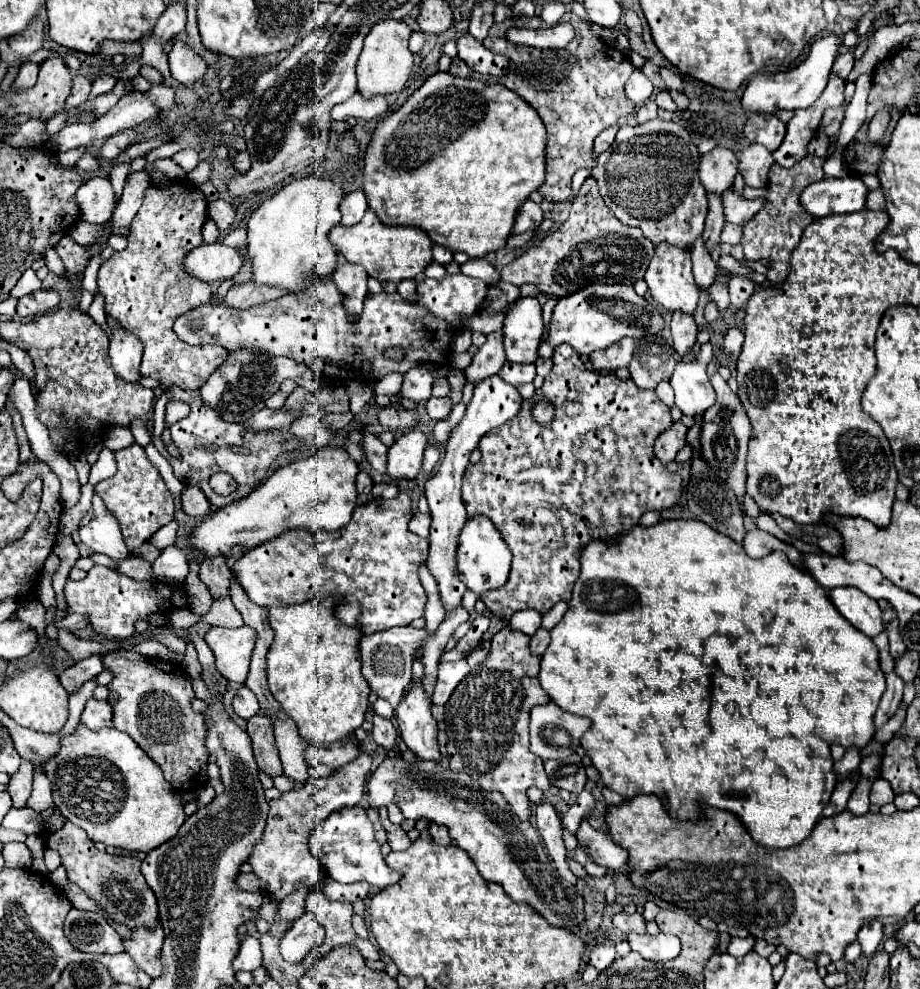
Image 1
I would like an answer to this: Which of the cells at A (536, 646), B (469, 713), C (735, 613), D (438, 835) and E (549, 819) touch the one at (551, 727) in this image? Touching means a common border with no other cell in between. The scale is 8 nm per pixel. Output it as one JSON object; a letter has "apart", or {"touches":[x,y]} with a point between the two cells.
{"A":"apart","B":{"touches":[529,746]},"C":{"touches":[574,714]},"D":"apart","E":"apart"}

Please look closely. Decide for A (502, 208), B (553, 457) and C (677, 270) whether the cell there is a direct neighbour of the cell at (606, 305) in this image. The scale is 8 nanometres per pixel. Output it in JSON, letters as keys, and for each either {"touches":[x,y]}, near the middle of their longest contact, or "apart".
{"A":"apart","B":{"touches":[567,344]},"C":{"touches":[655,303]}}

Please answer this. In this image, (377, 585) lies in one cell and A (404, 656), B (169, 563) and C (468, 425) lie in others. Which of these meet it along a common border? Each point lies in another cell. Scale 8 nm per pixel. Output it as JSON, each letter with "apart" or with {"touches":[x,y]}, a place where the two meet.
{"A":{"touches":[386,628]},"B":"apart","C":{"touches":[427,550]}}

